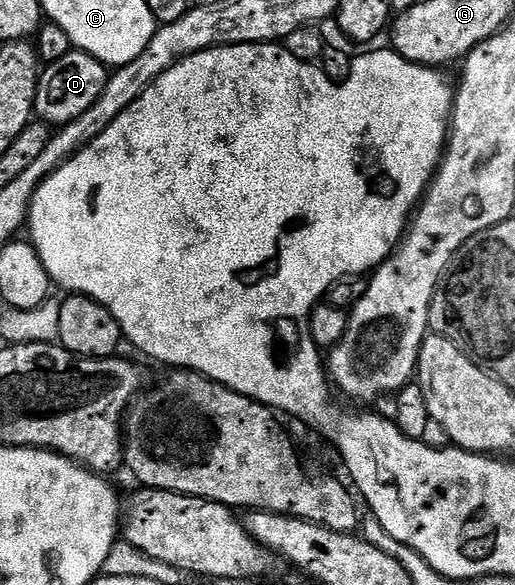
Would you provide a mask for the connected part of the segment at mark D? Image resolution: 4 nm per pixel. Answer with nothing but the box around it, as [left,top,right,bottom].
[33,48,110,128]

